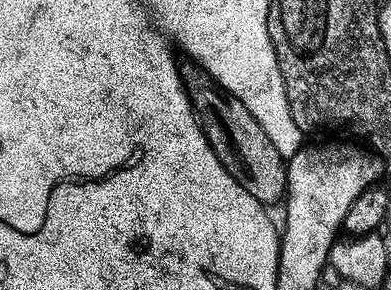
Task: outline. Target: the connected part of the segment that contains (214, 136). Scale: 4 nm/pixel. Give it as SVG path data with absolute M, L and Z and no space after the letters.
M189 66L181 68L182 81L186 85L186 92L191 103L194 104L194 112L198 115L202 132L208 137L216 157L220 157L220 161L230 168L234 178L242 184L244 189L248 189L248 193L252 193L252 197L256 197L256 201L264 205L271 205L270 203L276 202L277 199L279 202L286 194L286 168L288 166L279 144L267 133L263 120L259 116L257 119L250 112L251 104L247 100L233 95L225 85L215 76L208 74L203 67Z

